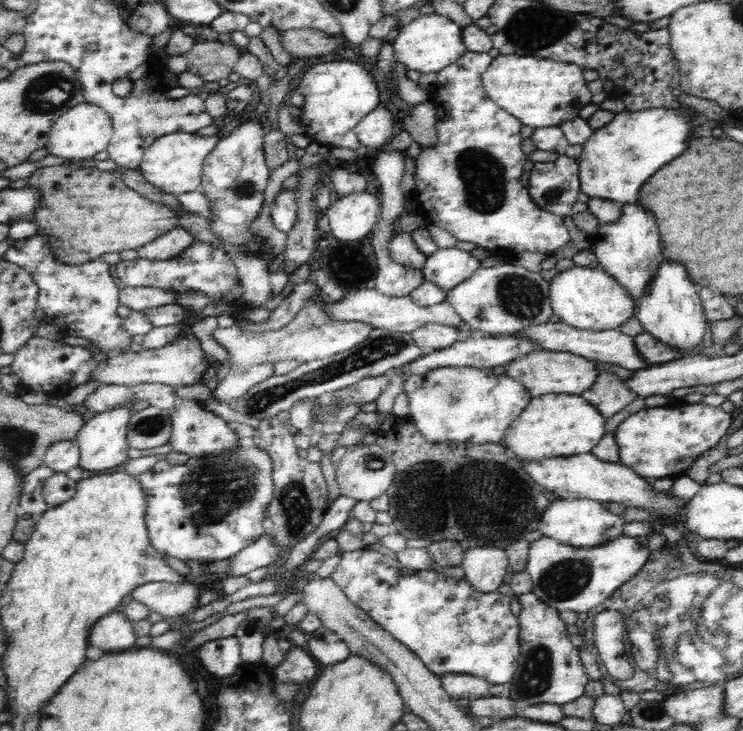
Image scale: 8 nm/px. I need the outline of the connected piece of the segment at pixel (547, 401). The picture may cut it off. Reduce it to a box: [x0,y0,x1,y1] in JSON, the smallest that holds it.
[506,393,605,461]

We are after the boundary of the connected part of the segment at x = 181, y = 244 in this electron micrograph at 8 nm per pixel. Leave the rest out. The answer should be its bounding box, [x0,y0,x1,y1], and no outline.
[137,228,196,260]

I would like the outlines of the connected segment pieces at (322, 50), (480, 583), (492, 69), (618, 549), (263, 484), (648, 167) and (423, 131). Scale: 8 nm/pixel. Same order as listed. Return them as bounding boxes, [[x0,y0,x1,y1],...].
[[279,28,338,62],[461,546,509,594],[482,55,593,128],[525,534,651,613],[137,439,273,564],[578,107,694,204],[400,102,436,147]]

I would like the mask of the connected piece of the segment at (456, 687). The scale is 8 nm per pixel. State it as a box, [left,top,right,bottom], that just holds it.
[441,673,491,700]

